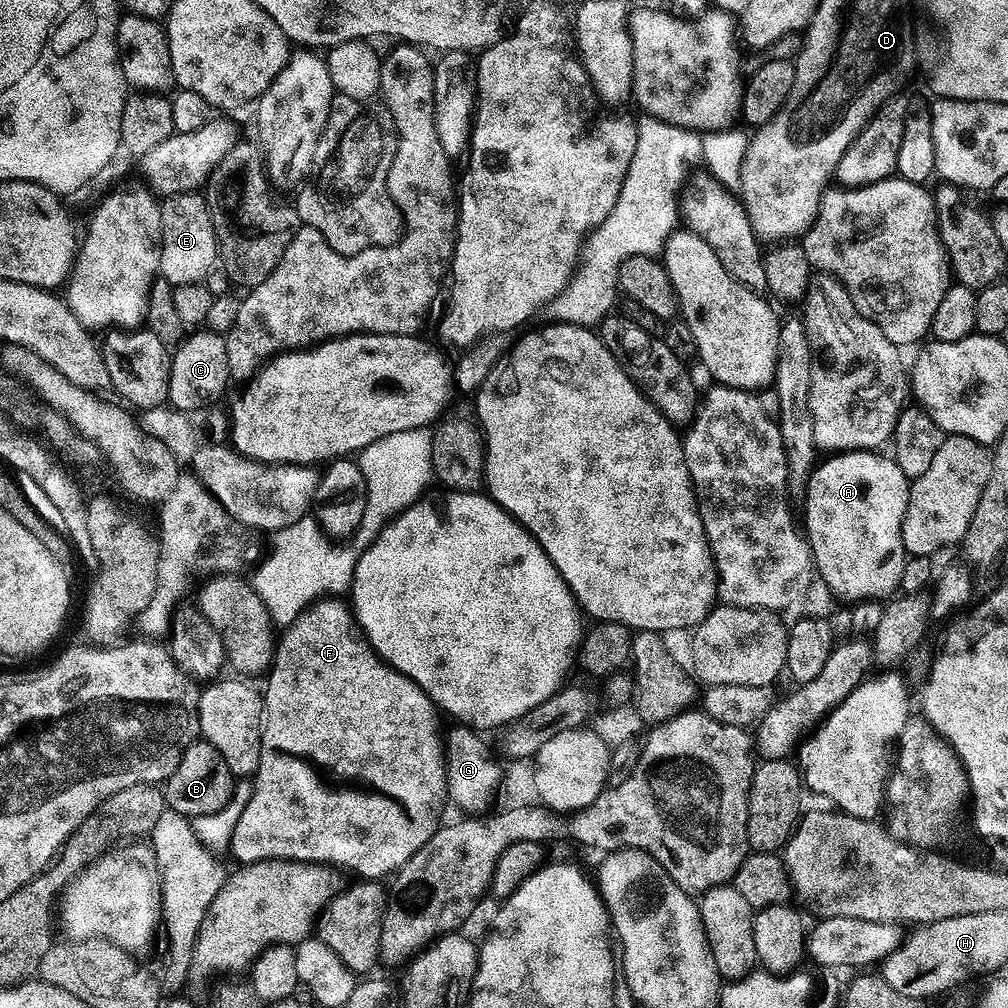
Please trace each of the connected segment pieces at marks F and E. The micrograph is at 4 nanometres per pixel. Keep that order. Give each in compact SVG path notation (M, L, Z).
M325 598L311 604L293 624L287 625L284 638L279 639L274 652L270 671L267 673L268 685L262 688L264 701L263 732L261 734L261 760L252 780L253 793L250 802L234 827L230 855L237 865L257 864L263 860L305 860L307 864L326 864L337 869L349 868L352 872L361 872L363 879L376 882L380 876L391 877L399 872L400 867L436 833L441 827L440 811L448 800L446 770L444 769L444 738L441 717L432 699L423 692L406 674L394 670L380 655L368 645L368 640L361 632L351 607L343 604L340 598Z
M199 191L167 197L160 205L160 271L159 275L174 286L198 284L213 271L218 260L216 235L210 222L207 199Z

